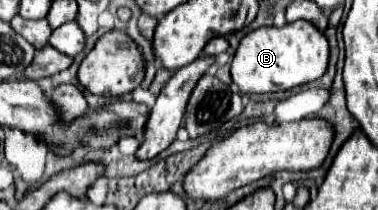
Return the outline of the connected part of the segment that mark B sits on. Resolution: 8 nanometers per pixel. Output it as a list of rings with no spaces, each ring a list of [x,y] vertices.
[[[297,20],[293,24],[277,26],[261,26],[249,32],[233,58],[231,76],[241,92],[263,94],[263,92],[279,92],[289,90],[313,80],[319,80],[327,72],[329,64],[329,42],[317,26],[307,20]]]

